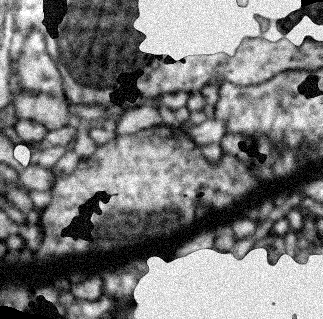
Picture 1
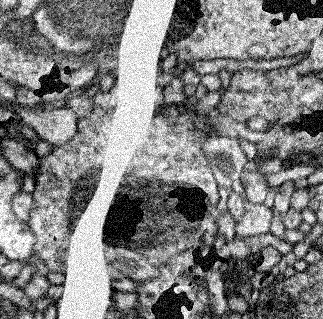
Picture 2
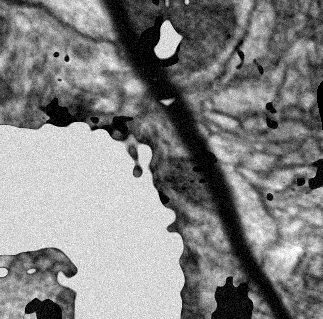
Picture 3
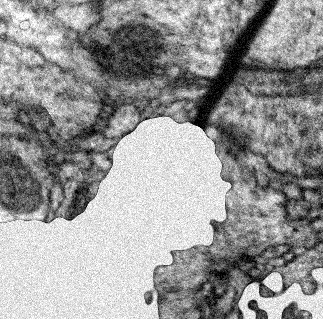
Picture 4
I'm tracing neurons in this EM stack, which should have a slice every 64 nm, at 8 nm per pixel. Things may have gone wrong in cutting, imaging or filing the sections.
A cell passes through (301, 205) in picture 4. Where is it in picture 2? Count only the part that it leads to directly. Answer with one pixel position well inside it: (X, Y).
(290, 221)

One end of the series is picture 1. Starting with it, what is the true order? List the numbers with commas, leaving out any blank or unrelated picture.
1, 3, 2, 4

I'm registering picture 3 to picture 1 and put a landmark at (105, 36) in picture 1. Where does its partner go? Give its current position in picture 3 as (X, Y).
(184, 17)

